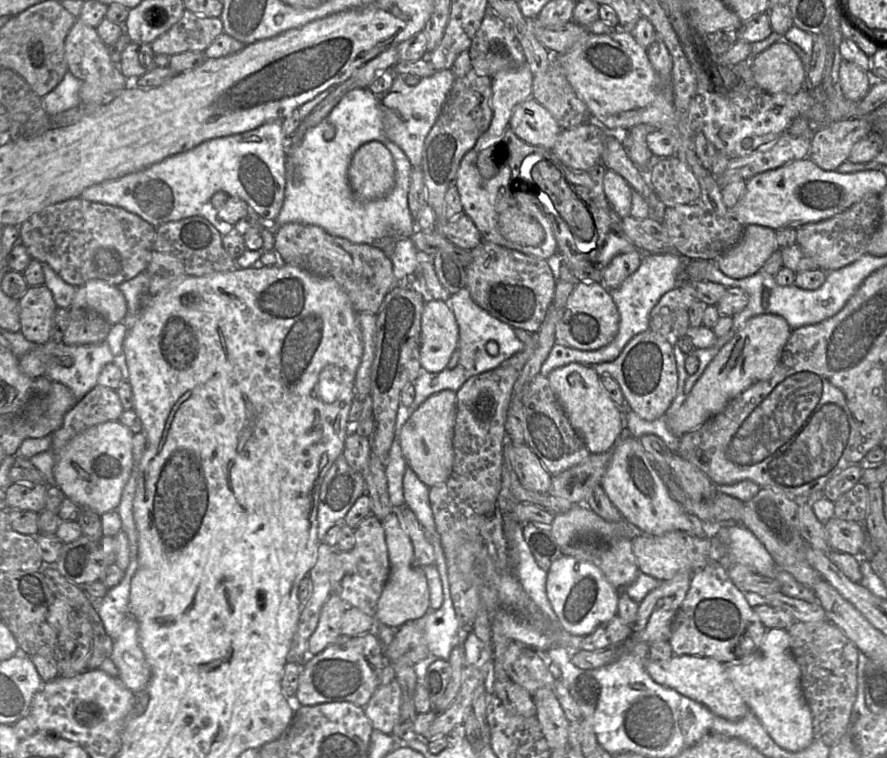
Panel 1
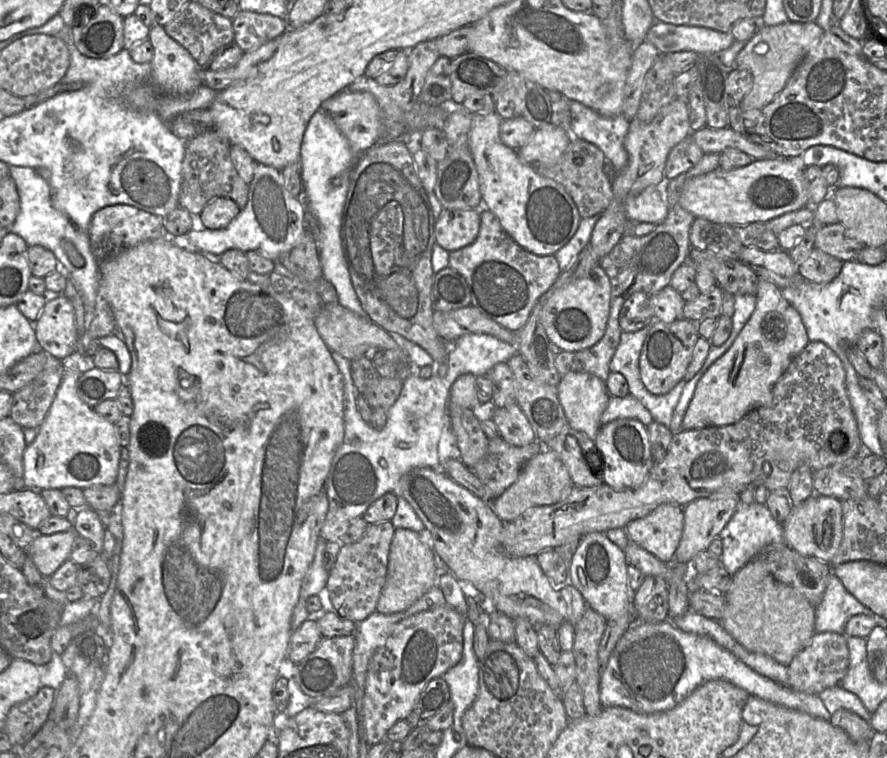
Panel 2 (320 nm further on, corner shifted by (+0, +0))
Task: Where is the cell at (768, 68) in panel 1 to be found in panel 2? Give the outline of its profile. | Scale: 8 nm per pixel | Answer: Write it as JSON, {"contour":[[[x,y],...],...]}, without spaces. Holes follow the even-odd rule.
{"contour":[[[788,21],[775,26],[765,26],[757,32],[735,59],[735,66],[744,68],[752,75],[753,85],[743,98],[743,111],[758,110],[769,104],[785,87],[792,73],[809,50],[818,42],[824,31],[815,22]]]}

